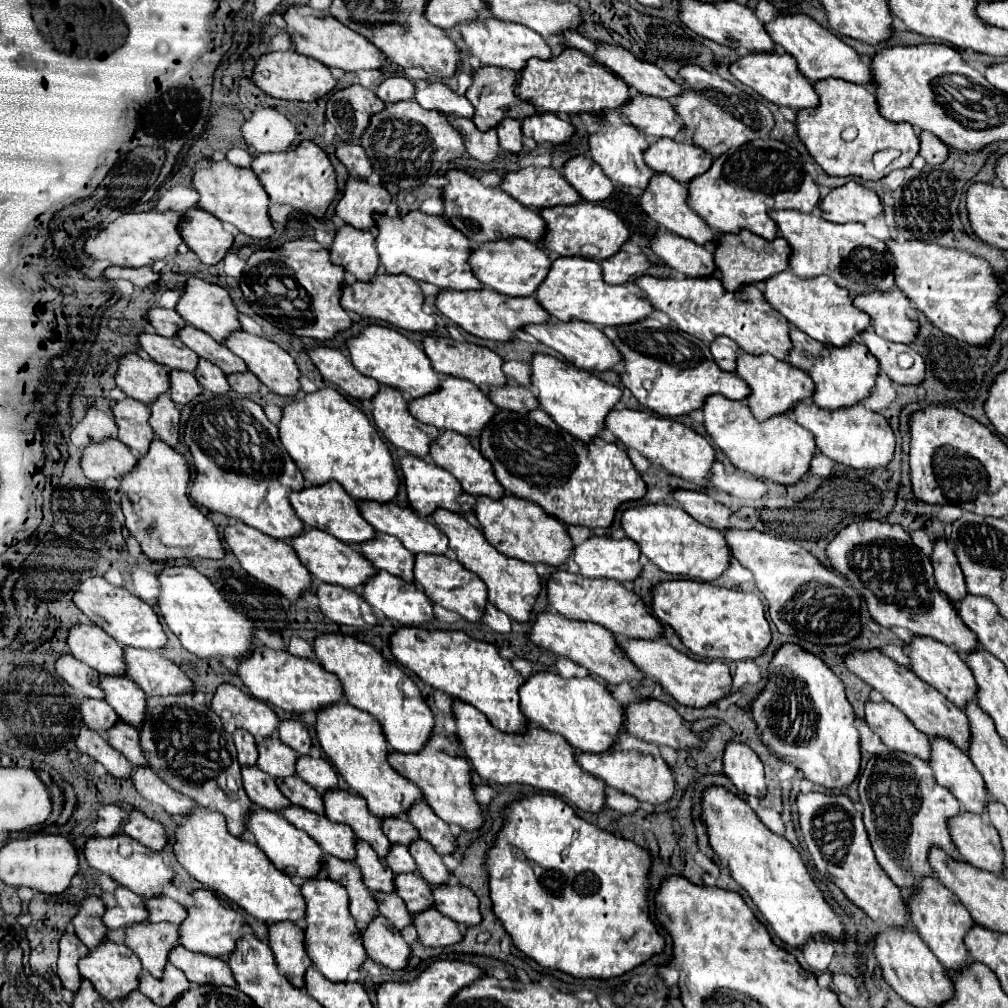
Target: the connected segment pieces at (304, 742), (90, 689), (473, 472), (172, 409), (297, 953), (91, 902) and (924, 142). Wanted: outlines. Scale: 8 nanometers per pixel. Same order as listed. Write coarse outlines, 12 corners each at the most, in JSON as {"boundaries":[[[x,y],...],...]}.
{"boundaries":[[[282,720],[278,738],[300,756],[312,740],[298,720]],[[70,654],[58,656],[54,670],[84,698],[104,698],[100,674]],[[440,432],[430,458],[466,494],[504,496],[492,464],[466,436]],[[170,394],[150,408],[154,436],[168,446],[180,442],[180,410]],[[296,922],[268,926],[268,942],[280,972],[304,986],[312,966],[304,932]],[[86,896],[72,924],[92,950],[106,936],[104,902]],[[920,132],[920,156],[942,164],[948,148],[930,132]]]}

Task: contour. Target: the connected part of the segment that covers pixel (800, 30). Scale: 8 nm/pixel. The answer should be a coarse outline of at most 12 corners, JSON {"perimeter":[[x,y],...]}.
{"perimeter":[[806,14],[764,24],[810,80],[870,84],[854,48]]}

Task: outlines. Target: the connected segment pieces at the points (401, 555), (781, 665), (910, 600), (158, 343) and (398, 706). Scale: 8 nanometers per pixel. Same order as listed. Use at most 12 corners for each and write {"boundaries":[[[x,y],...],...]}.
{"boundaries":[[[376,532],[358,544],[374,568],[414,580],[414,554],[394,536]],[[798,644],[750,716],[770,754],[832,792],[860,770],[844,684]],[[864,520],[826,546],[884,628],[978,646],[900,524]],[[138,334],[140,350],[172,370],[194,372],[198,354],[178,338]],[[344,634],[314,656],[392,750],[422,750],[434,718],[396,662]]]}

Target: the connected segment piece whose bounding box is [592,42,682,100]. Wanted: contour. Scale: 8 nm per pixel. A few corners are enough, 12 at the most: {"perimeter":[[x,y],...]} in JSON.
{"perimeter":[[596,42],[592,58],[648,96],[674,98],[680,84],[624,48]]}

